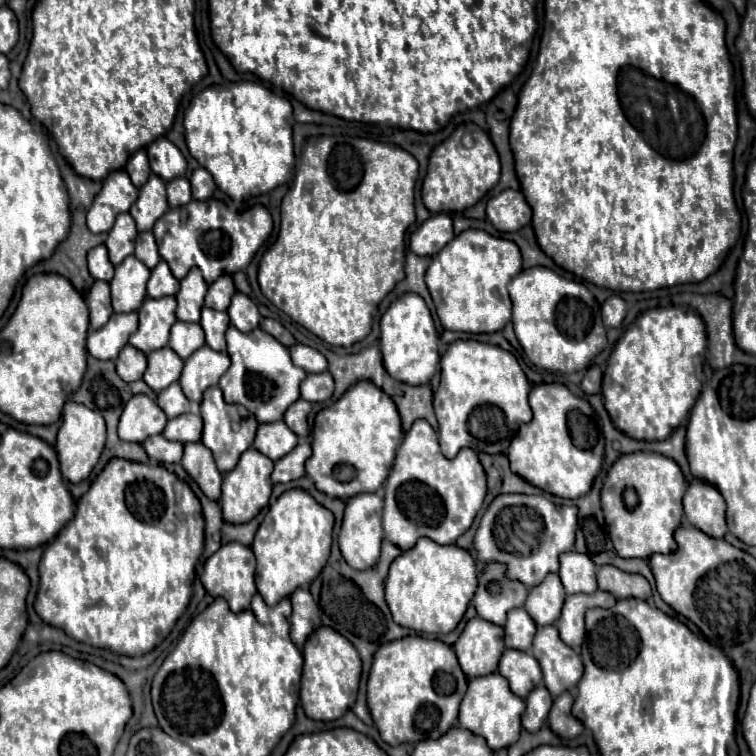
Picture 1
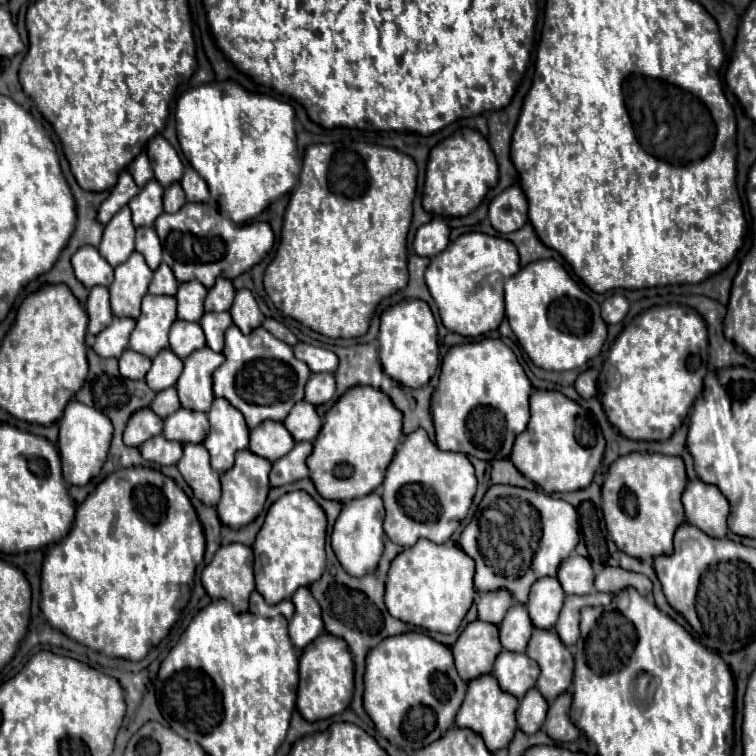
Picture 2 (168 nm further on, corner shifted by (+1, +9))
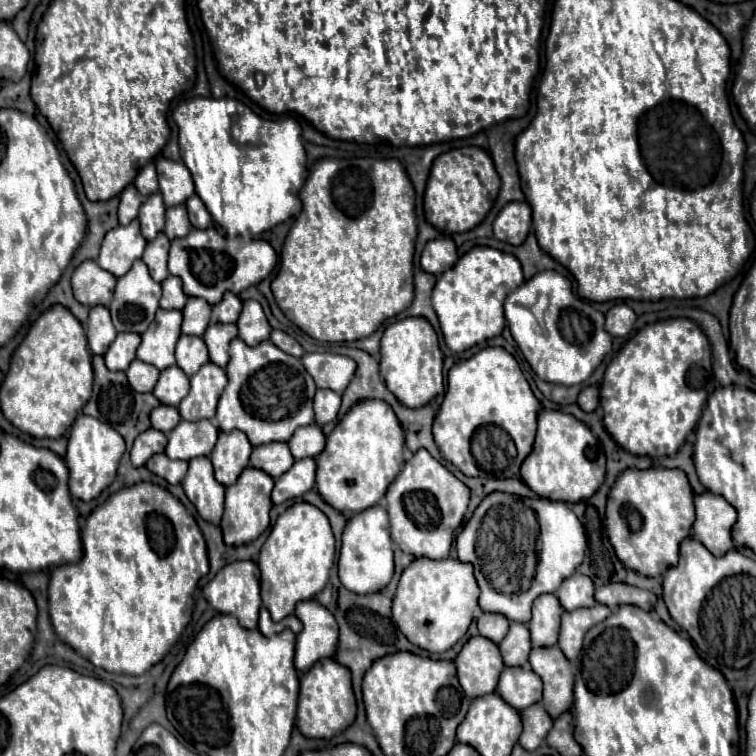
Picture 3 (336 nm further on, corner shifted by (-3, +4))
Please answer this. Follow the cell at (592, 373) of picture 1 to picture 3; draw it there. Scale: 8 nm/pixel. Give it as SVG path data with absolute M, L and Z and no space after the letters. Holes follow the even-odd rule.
M588 386L580 392L578 396L578 406L584 410L584 412L594 412L598 408L598 386Z

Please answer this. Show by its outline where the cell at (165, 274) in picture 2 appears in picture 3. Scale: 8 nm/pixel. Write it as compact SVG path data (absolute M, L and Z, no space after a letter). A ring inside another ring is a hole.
M168 276L162 282L160 308L164 308L164 310L182 310L186 300L188 300L188 296L184 296L184 292L182 292L182 280L176 278L176 276Z

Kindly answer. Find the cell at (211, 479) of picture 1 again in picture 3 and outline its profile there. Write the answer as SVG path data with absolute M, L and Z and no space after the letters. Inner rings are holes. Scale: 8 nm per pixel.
M206 456L188 462L188 474L182 482L182 488L188 500L196 506L198 514L212 524L220 524L224 512L224 486L216 482L212 472L212 462Z

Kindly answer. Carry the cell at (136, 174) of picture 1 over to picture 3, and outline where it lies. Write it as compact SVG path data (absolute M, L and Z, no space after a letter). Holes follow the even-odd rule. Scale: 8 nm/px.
M146 164L146 166L140 170L140 176L136 176L134 186L136 186L144 196L150 196L150 194L156 194L156 192L158 192L158 178L156 178L156 168L154 168L154 164Z

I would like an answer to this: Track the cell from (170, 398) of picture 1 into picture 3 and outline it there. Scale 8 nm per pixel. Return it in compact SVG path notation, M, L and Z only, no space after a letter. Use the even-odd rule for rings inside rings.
M160 404L158 408L152 410L152 416L150 416L150 422L152 422L152 428L168 434L172 428L176 428L176 424L180 422L180 414L174 406L164 406Z

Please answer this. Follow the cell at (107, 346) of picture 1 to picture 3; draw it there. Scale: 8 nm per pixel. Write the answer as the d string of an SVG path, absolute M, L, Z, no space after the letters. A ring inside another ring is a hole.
M132 332L118 334L116 340L112 342L112 348L104 354L104 360L110 370L128 370L130 362L136 358L136 348L140 346L140 336Z

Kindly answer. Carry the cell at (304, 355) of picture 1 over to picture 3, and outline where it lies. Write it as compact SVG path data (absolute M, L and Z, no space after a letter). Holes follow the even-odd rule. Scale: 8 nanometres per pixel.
M312 352L302 356L302 364L306 372L314 378L318 388L334 390L342 394L350 380L356 374L356 362L342 354L330 354L330 352Z

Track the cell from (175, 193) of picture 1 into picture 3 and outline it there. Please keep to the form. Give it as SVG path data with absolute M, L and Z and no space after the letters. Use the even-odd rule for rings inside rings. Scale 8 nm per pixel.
M184 204L166 210L166 228L164 228L164 232L170 240L184 238L190 232L190 220L188 220L188 212L186 212Z

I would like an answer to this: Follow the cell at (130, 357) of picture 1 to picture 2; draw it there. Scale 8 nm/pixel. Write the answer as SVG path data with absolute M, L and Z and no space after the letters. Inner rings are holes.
M126 349L120 357L120 375L126 379L144 379L144 375L150 369L150 359L142 353L136 353L132 349Z

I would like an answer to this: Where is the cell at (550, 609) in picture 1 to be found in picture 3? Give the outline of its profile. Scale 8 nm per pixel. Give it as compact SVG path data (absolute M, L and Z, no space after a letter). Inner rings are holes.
M554 594L540 596L540 600L532 604L532 620L528 624L528 630L530 630L530 640L534 648L556 646L560 616L562 616L562 608Z

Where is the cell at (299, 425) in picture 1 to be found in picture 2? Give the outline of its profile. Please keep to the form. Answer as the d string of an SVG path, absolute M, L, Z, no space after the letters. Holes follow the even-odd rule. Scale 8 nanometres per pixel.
M300 401L296 403L296 407L292 407L288 417L284 419L284 427L292 433L294 441L300 441L300 439L314 441L322 427L322 419L318 417L312 403Z

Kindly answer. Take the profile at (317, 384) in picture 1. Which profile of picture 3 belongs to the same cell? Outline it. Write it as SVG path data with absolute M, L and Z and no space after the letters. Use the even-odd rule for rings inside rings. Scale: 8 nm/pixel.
M318 390L314 398L314 414L316 414L316 424L322 428L322 424L328 424L336 420L340 410L340 394L336 392L324 392Z

